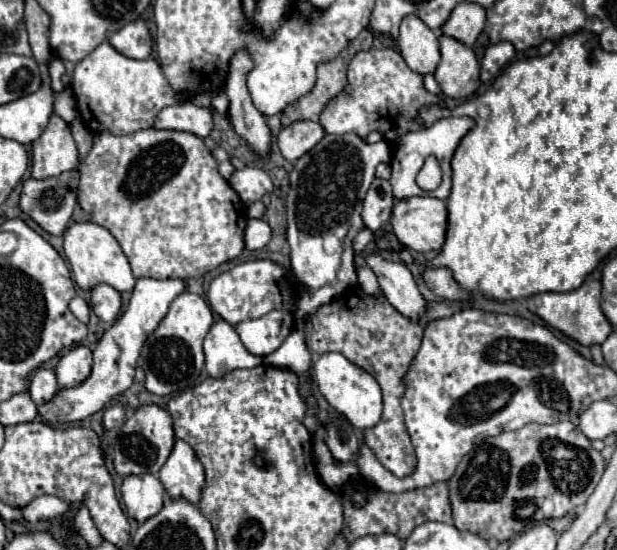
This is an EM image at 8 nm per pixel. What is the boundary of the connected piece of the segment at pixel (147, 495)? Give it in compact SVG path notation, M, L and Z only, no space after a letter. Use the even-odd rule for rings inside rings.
M153 474L125 476L121 486L121 502L127 516L143 524L149 516L155 516L163 508L165 488Z

